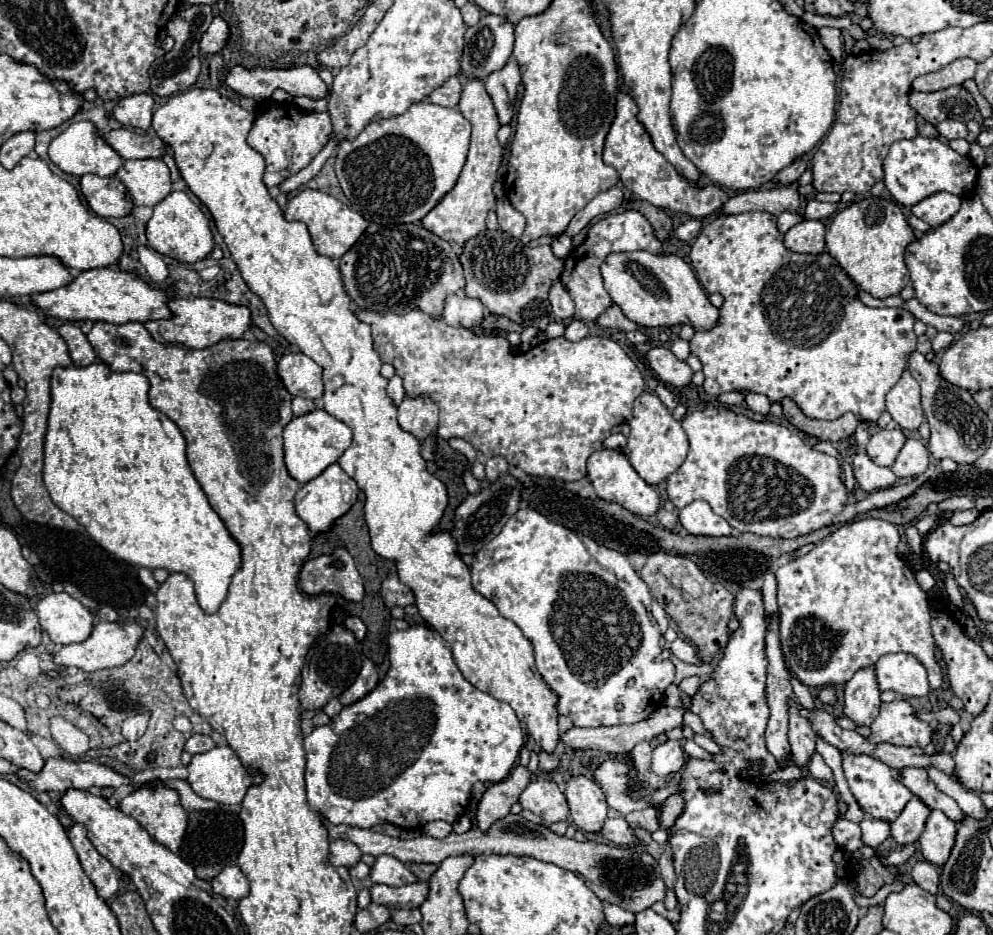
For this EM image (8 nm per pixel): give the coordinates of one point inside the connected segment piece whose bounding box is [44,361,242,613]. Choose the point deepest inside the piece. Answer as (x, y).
(119, 467)

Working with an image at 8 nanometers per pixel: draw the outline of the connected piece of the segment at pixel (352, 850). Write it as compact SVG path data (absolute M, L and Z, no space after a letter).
M346 839L330 841L330 863L334 867L338 865L354 867L360 861L360 857L362 857L362 851L352 841L346 841Z

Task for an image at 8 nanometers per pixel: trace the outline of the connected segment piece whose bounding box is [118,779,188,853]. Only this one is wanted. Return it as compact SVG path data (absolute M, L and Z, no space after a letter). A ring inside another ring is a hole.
M154 779L150 781L148 785L142 785L140 789L134 789L128 797L124 797L120 803L118 803L118 809L130 817L134 817L146 831L148 835L158 841L160 845L168 847L170 851L178 851L180 847L180 841L184 837L184 831L186 831L186 821L188 821L188 813L184 811L184 807L180 805L180 797L178 797L178 791L176 789L168 789L164 785L164 781L160 779Z

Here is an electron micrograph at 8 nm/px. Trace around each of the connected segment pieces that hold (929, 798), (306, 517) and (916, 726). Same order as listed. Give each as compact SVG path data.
M914 767L904 769L900 781L904 781L904 785L906 785L916 797L920 797L930 809L940 809L940 811L944 811L944 813L946 813L952 821L956 821L956 823L960 821L960 817L964 817L964 813L962 813L962 809L958 807L958 803L956 803L952 797L944 795L944 793L934 785L934 781L930 781L926 769L914 769Z
M332 463L296 493L296 511L312 533L328 531L350 509L350 503L342 501L340 485L344 481L350 481L350 477L338 463Z
M894 699L880 705L880 713L870 725L872 743L892 743L904 747L926 747L934 729L916 717L914 707L906 699Z

